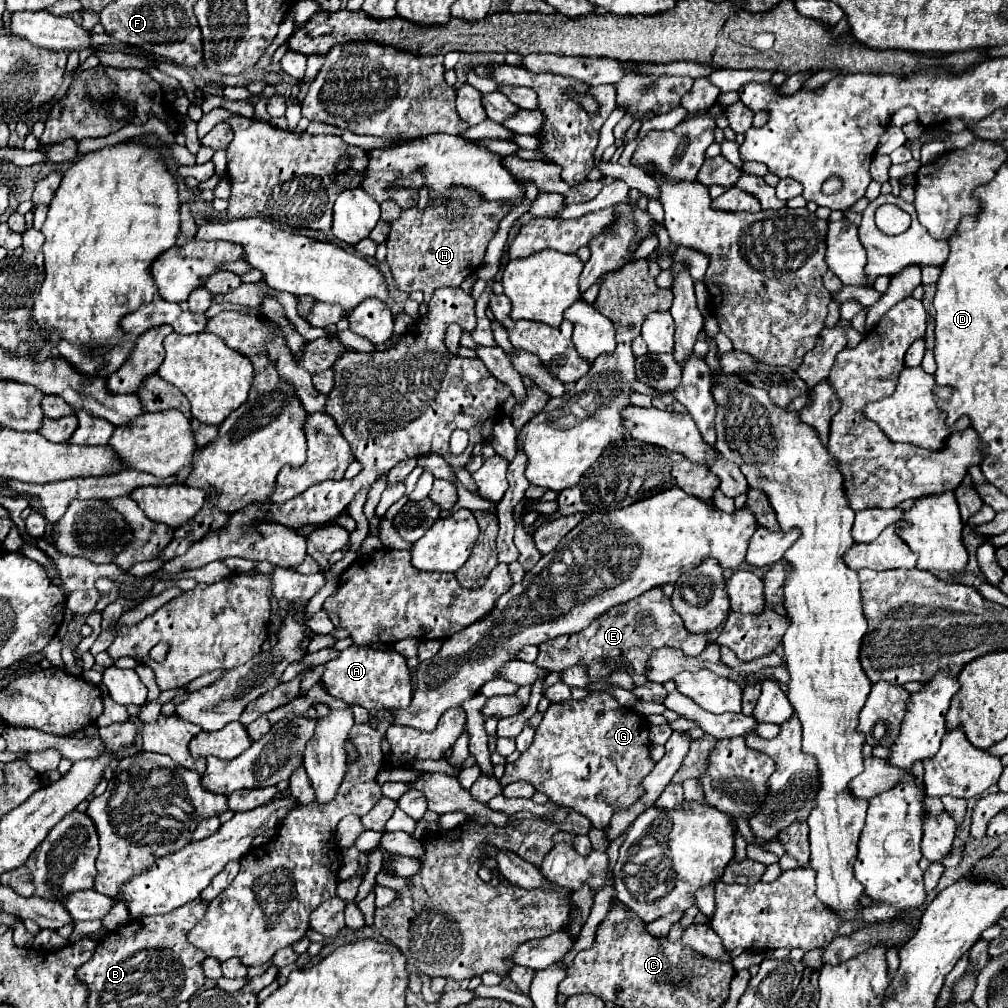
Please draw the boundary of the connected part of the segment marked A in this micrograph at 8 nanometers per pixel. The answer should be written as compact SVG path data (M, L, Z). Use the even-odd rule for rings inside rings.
M352 645L344 649L338 659L326 663L322 683L332 697L340 697L350 705L360 705L370 713L380 709L406 709L412 701L410 669L398 651L374 651L370 647Z

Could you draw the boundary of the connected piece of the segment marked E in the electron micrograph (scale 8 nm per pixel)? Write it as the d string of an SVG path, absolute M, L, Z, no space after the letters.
M654 587L642 597L634 601L626 601L626 605L616 605L610 613L596 617L586 629L574 635L550 639L538 647L538 659L534 661L538 667L546 671L562 671L574 663L588 663L590 681L606 679L614 669L624 669L624 665L632 665L636 675L646 673L646 659L658 647L674 647L682 649L686 655L698 655L710 643L708 635L692 635L684 629L682 619L674 613L674 607L668 597L664 597L660 587Z

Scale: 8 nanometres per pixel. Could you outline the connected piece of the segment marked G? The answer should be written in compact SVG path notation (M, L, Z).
M590 693L584 701L552 703L540 721L532 745L520 755L518 761L506 765L500 785L506 787L514 781L528 781L550 797L550 801L568 805L570 809L582 813L592 821L596 829L606 829L614 809L632 799L632 787L640 787L640 781L654 769L654 761L648 757L650 739L648 739L648 721L646 717L634 713L632 709L622 707L608 693Z

